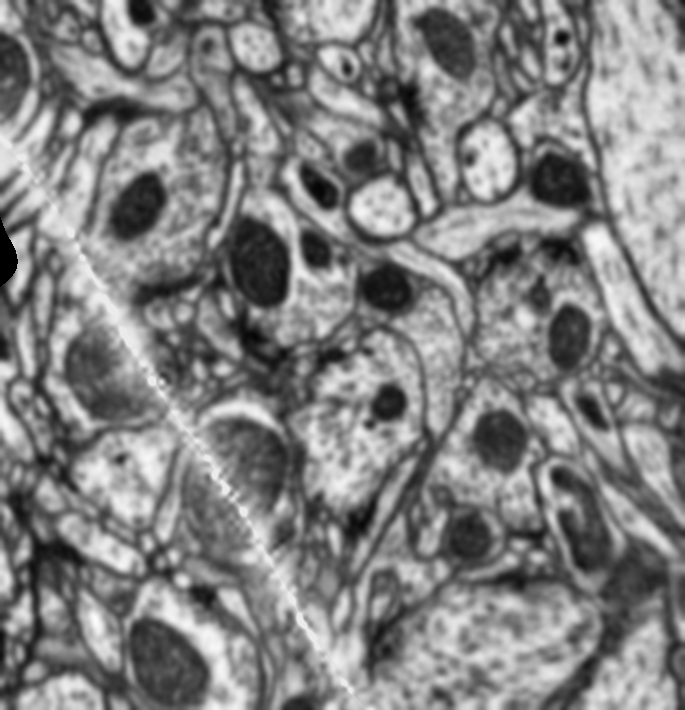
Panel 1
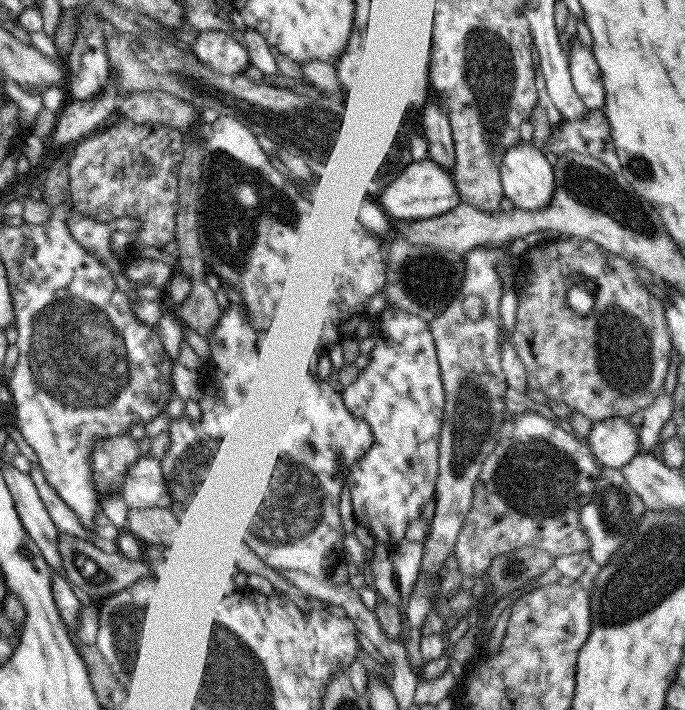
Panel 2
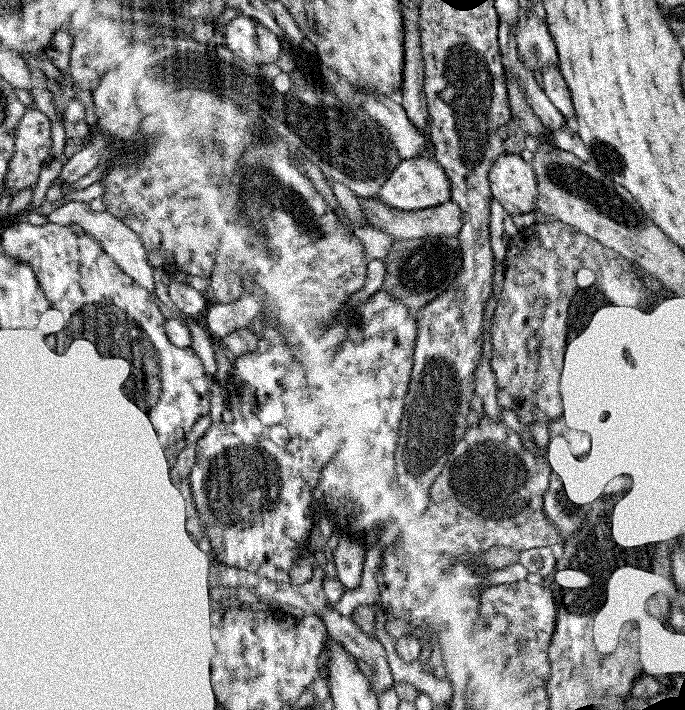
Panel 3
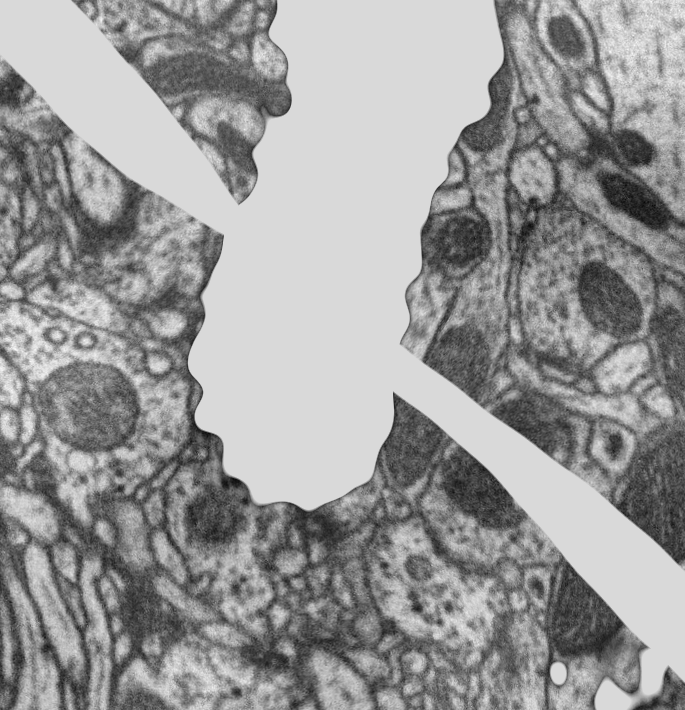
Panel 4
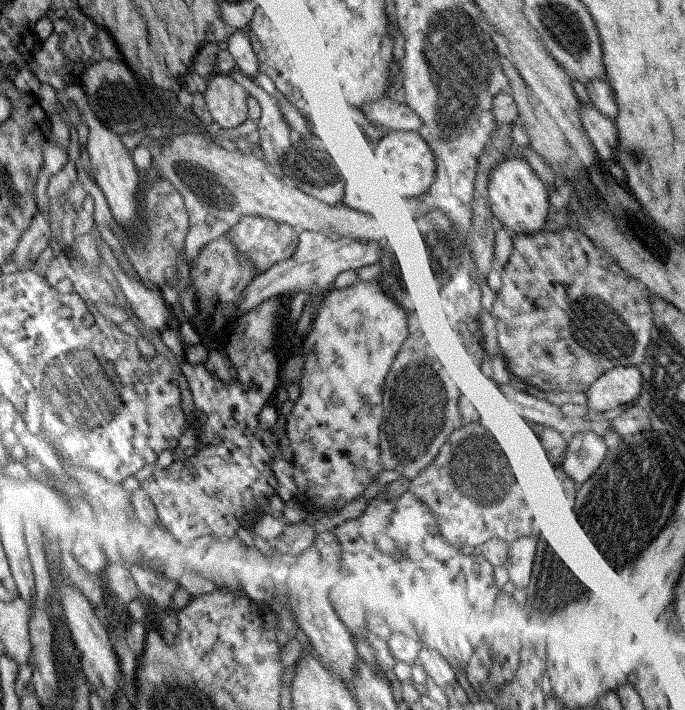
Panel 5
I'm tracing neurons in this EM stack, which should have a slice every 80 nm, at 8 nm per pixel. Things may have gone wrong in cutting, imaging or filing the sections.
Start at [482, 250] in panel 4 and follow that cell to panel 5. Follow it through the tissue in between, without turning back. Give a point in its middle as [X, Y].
[432, 248]

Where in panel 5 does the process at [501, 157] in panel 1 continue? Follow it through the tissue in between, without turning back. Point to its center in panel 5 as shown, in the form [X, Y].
[518, 197]

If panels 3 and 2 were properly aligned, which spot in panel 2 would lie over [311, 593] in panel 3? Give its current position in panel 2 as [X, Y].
[347, 594]

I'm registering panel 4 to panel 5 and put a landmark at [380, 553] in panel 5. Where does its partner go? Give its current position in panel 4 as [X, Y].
[401, 572]

